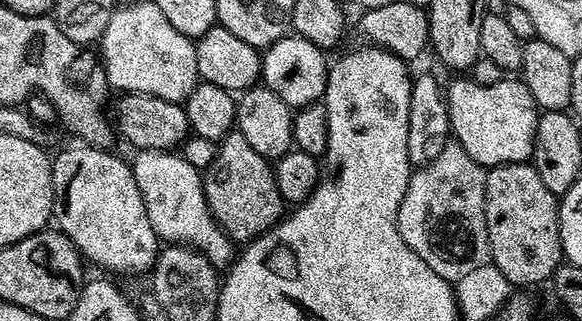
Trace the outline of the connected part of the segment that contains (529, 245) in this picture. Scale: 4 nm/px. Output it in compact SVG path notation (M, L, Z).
M531 163L499 164L496 168L486 171L486 186L484 187L486 202L486 230L488 241L492 247L491 263L507 278L509 284L540 284L551 281L556 269L564 260L562 242L559 236L558 198L545 186L542 178L538 178L538 170Z

